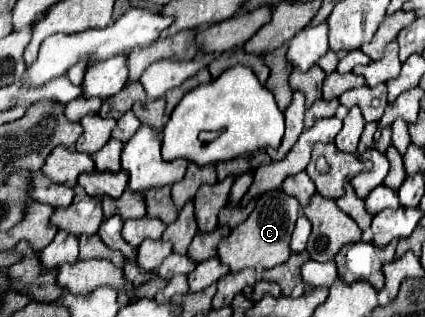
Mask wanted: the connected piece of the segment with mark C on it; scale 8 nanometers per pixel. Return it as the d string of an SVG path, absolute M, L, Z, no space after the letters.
M282 188L264 192L252 214L236 226L220 244L218 244L218 256L224 264L230 266L232 272L242 268L274 268L290 258L290 234L294 230L294 224L300 214L300 204L296 198L284 194Z

